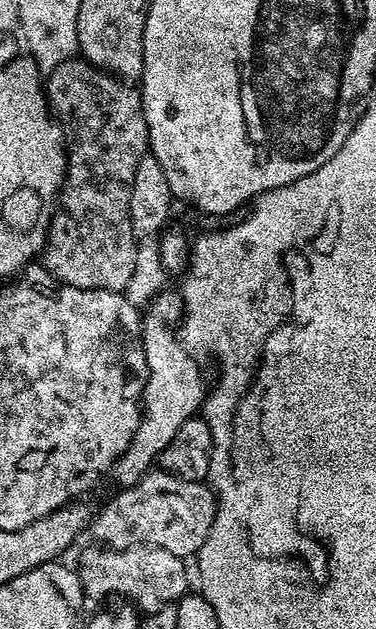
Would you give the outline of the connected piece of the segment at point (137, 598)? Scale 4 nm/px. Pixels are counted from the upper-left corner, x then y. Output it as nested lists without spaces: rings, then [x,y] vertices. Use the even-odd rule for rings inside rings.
[[[94,545],[91,548],[76,563],[82,590],[89,598],[90,595],[94,599],[102,599],[105,595],[124,595],[120,597],[129,597],[143,612],[157,613],[166,604],[177,604],[187,594],[187,564],[164,549],[141,545],[121,549],[103,549]]]

